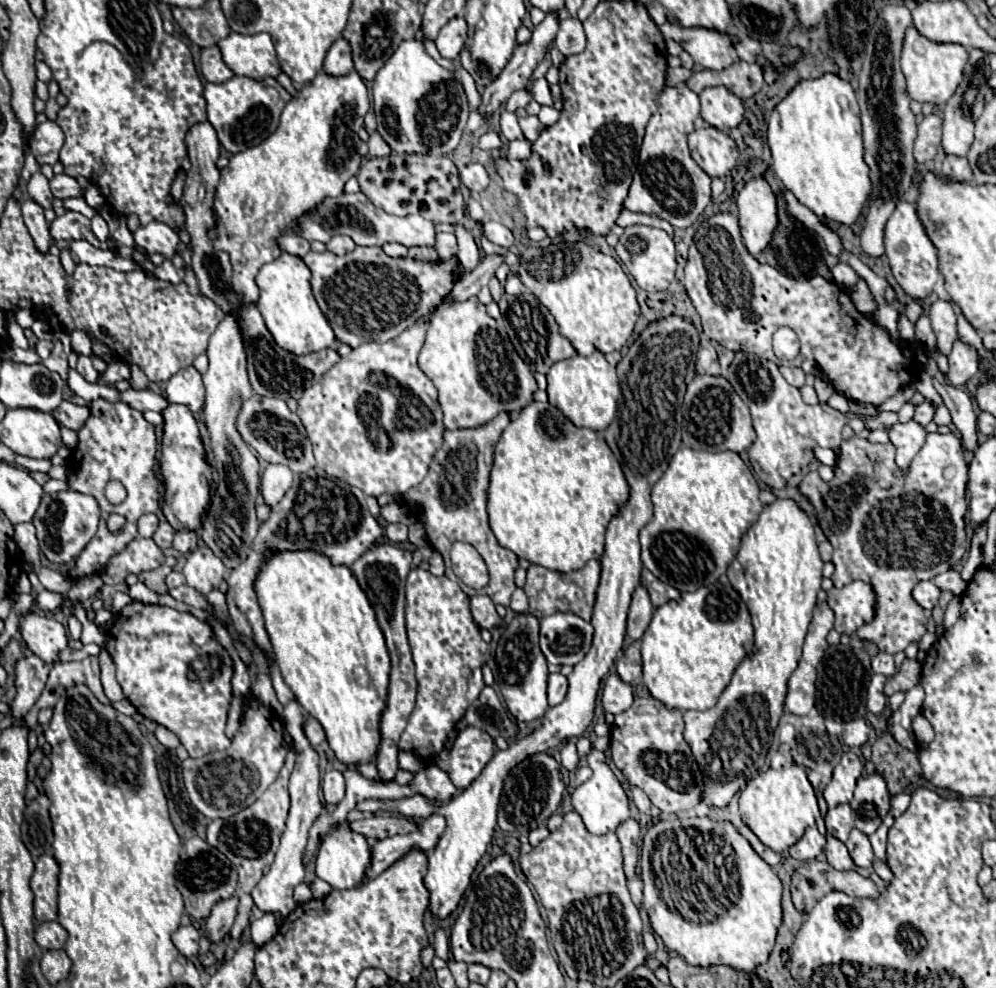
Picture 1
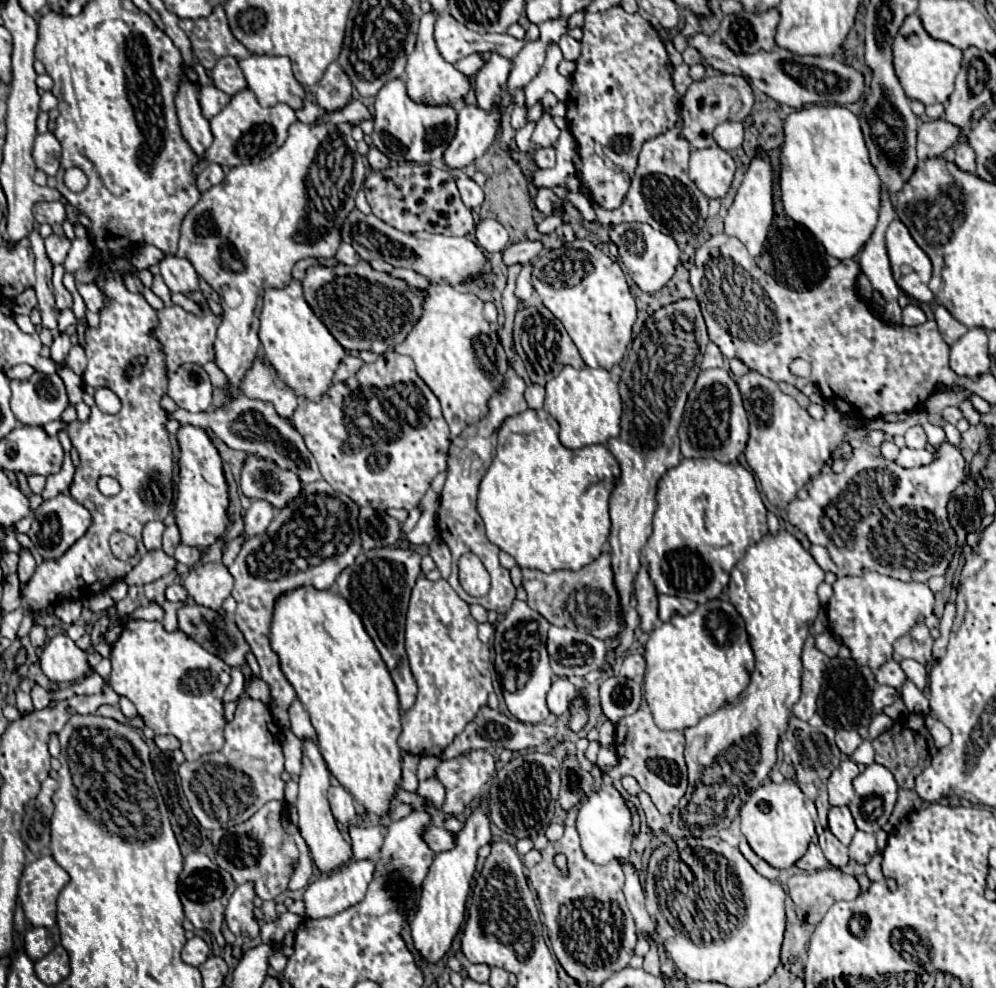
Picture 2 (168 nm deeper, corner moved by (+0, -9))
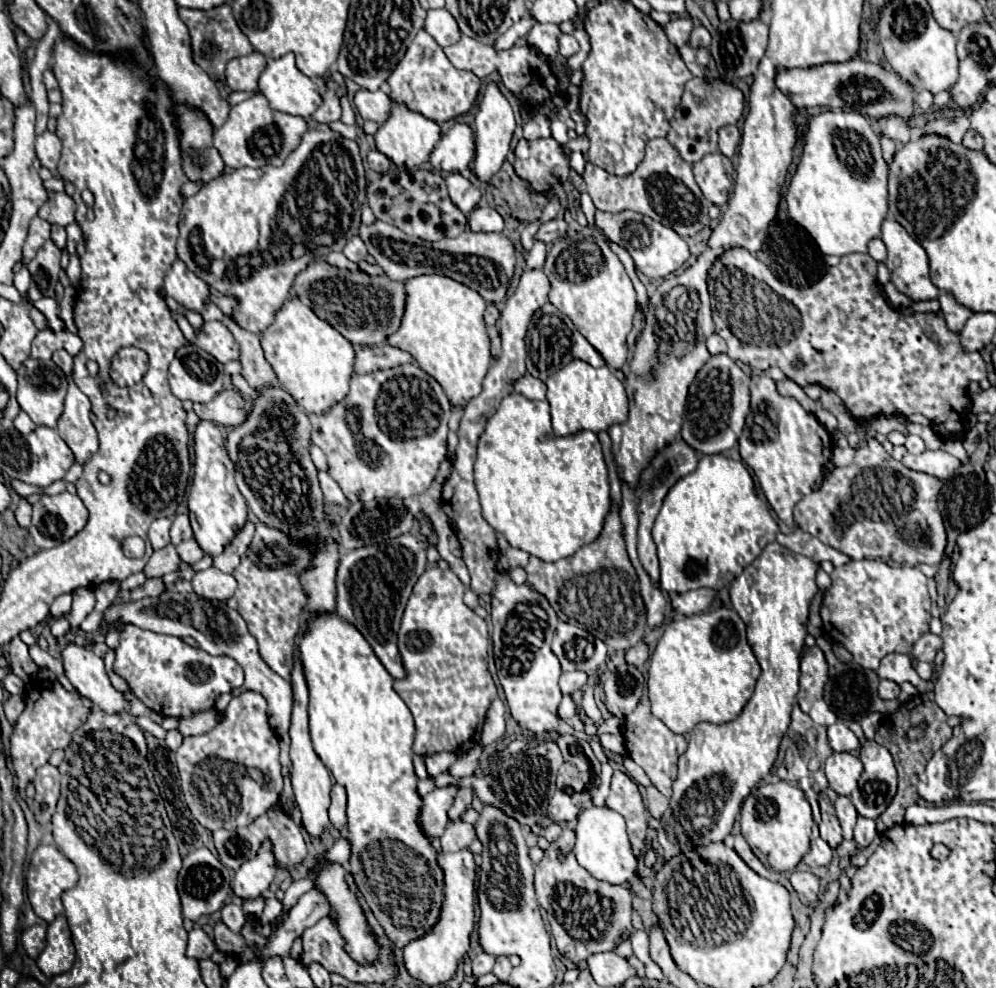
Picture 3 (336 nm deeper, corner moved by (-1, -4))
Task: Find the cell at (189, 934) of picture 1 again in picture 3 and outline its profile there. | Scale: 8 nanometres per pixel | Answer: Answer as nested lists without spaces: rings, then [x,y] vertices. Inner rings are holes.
[[[195,927],[189,933],[187,957],[193,957],[193,959],[209,959],[213,955],[213,951],[215,951],[213,939],[201,927]]]

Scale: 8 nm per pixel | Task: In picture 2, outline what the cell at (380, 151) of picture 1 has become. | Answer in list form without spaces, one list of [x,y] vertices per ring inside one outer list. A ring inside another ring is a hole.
[[[370,148],[368,164],[372,166],[372,170],[384,170],[388,166],[388,158],[378,148]]]

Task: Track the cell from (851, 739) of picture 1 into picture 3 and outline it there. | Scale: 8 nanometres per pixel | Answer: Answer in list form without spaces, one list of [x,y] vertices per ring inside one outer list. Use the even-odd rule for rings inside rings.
[[[837,721],[835,725],[831,725],[827,735],[829,735],[829,745],[833,747],[833,751],[855,751],[855,749],[859,749],[859,739],[843,721]]]

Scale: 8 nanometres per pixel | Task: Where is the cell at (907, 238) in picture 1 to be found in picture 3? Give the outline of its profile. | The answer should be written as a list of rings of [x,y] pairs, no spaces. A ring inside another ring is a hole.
[[[885,219],[883,221],[881,239],[883,239],[883,243],[887,247],[887,253],[889,253],[885,265],[887,265],[889,273],[891,273],[891,281],[895,283],[895,287],[913,301],[937,299],[939,289],[929,279],[929,257],[927,257],[925,249],[895,219]]]

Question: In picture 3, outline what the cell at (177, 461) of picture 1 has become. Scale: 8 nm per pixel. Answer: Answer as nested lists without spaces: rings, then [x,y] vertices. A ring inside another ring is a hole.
[[[201,421],[195,427],[193,451],[195,451],[195,461],[193,461],[195,473],[193,473],[193,481],[191,481],[189,495],[187,495],[189,519],[191,519],[193,535],[195,535],[195,541],[199,543],[199,547],[207,555],[215,557],[227,547],[227,543],[233,539],[233,535],[245,525],[247,503],[235,485],[235,477],[233,477],[235,465],[227,457],[221,431],[211,421]]]

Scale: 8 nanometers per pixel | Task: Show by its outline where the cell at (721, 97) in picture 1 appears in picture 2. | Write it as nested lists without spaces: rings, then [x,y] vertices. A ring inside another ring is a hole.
[[[722,122],[718,124],[718,128],[714,130],[714,140],[718,142],[718,146],[726,152],[732,152],[736,148],[742,146],[744,140],[744,128],[740,122]]]

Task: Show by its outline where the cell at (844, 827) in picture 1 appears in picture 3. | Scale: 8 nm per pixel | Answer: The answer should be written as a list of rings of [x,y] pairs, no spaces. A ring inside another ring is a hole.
[[[837,797],[833,807],[835,807],[835,815],[837,815],[841,829],[843,829],[843,839],[853,839],[853,827],[859,817],[853,803],[849,801],[849,797]]]

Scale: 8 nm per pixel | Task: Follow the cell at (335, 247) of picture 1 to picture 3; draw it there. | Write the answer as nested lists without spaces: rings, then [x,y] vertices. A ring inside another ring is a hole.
[[[353,237],[353,239],[347,241],[347,245],[343,249],[343,255],[347,259],[351,259],[351,261],[357,263],[357,261],[361,261],[361,259],[367,257],[367,247],[365,247],[365,243],[359,237]]]

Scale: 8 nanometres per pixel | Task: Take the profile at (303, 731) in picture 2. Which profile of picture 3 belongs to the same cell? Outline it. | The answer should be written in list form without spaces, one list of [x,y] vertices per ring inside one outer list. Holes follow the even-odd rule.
[[[165,591],[155,599],[141,599],[141,601],[129,601],[127,605],[111,605],[105,611],[103,623],[107,625],[127,625],[133,623],[141,629],[149,629],[155,633],[167,633],[167,635],[177,635],[177,637],[193,637],[197,645],[207,651],[209,655],[227,655],[235,659],[243,671],[245,671],[245,683],[243,687],[247,691],[259,691],[269,705],[269,723],[277,733],[283,727],[289,727],[291,721],[291,709],[293,709],[293,691],[291,683],[281,679],[275,671],[267,667],[267,663],[261,659],[257,651],[257,641],[251,637],[247,631],[247,625],[243,617],[229,609],[223,601],[209,601],[203,599],[195,593],[181,595],[173,591]]]

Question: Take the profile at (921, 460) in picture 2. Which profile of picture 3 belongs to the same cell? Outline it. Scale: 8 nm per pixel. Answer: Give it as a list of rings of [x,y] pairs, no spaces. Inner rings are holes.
[[[937,449],[937,451],[923,451],[919,455],[911,455],[911,453],[905,453],[905,457],[901,459],[909,469],[915,469],[915,471],[923,471],[923,473],[929,473],[929,475],[935,475],[939,479],[947,479],[955,473],[955,469],[961,465],[957,457]]]

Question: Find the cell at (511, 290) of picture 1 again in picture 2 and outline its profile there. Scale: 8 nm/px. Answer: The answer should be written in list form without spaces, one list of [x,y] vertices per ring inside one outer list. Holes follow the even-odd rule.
[[[524,264],[516,282],[516,296],[520,302],[530,300],[534,296],[534,286],[530,282],[530,276],[532,276],[532,264]]]

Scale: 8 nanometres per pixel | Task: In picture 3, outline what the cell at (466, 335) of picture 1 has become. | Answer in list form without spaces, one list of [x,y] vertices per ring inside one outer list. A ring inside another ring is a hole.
[[[421,275],[421,277],[407,279],[405,289],[407,289],[405,315],[399,331],[387,339],[387,345],[407,351],[417,361],[417,365],[443,387],[447,399],[455,407],[465,407],[471,399],[475,399],[475,395],[479,395],[487,369],[491,367],[491,341],[483,319],[487,307],[485,299],[477,291],[469,289],[467,285],[457,283],[443,275]]]

